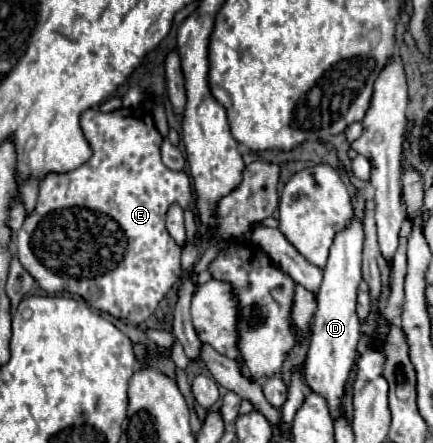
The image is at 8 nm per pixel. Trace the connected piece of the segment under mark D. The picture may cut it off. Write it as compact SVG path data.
M353 220L343 232L335 236L335 242L329 252L329 260L323 272L323 284L317 294L317 310L311 328L311 342L307 358L303 364L305 380L315 394L321 394L327 400L331 418L337 420L343 416L343 392L351 368L357 360L357 342L361 336L361 324L355 314L357 288L361 284L361 252L363 252L363 224Z

